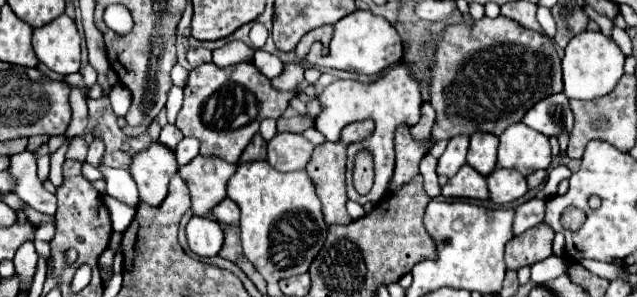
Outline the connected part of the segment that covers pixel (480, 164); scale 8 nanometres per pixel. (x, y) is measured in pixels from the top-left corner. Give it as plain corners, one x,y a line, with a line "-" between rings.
492,133
470,135
466,163
474,167
478,173
482,173
484,177
490,175
492,169
496,167
496,147
498,147
498,137

